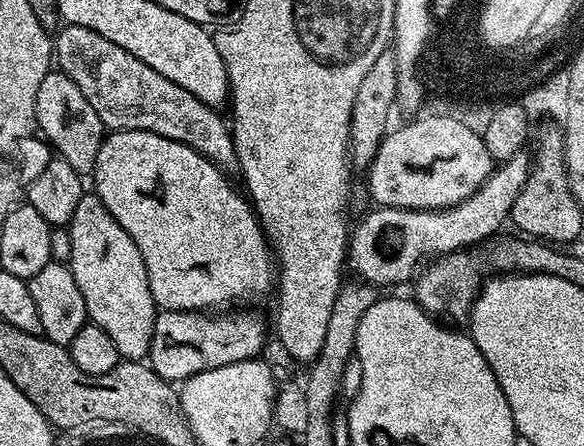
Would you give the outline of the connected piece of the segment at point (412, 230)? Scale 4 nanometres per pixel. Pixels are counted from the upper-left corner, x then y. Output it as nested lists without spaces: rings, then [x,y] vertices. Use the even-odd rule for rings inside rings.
[[[521,151],[502,161],[485,183],[457,206],[437,210],[372,207],[372,212],[350,229],[346,259],[350,271],[352,268],[362,283],[372,286],[403,284],[437,256],[468,249],[481,240],[490,241],[494,232],[508,223],[513,202],[517,202],[517,194],[521,194],[521,186],[525,186],[530,173],[531,156]]]

